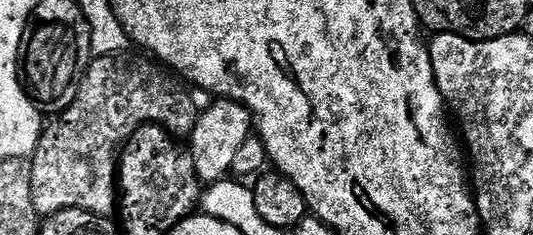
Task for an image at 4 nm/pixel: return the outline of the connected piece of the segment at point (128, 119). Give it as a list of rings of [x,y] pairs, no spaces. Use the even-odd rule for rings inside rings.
[[[128,55],[96,58],[95,67],[104,68],[104,88],[81,87],[76,101],[59,113],[49,128],[47,125],[41,131],[38,146],[30,157],[33,202],[41,217],[47,218],[71,208],[92,212],[101,218],[107,218],[111,212],[113,215],[118,208],[118,157],[128,139],[146,124],[158,124],[167,128],[176,138],[188,138],[194,130],[198,109],[196,110],[191,94],[187,92],[189,89],[159,63]]]

